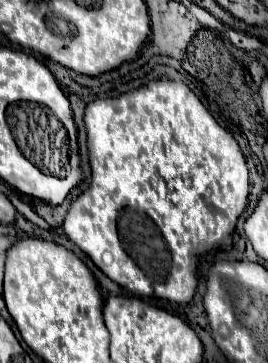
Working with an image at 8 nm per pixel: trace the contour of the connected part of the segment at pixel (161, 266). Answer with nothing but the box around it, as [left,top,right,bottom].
[62,79,250,303]

